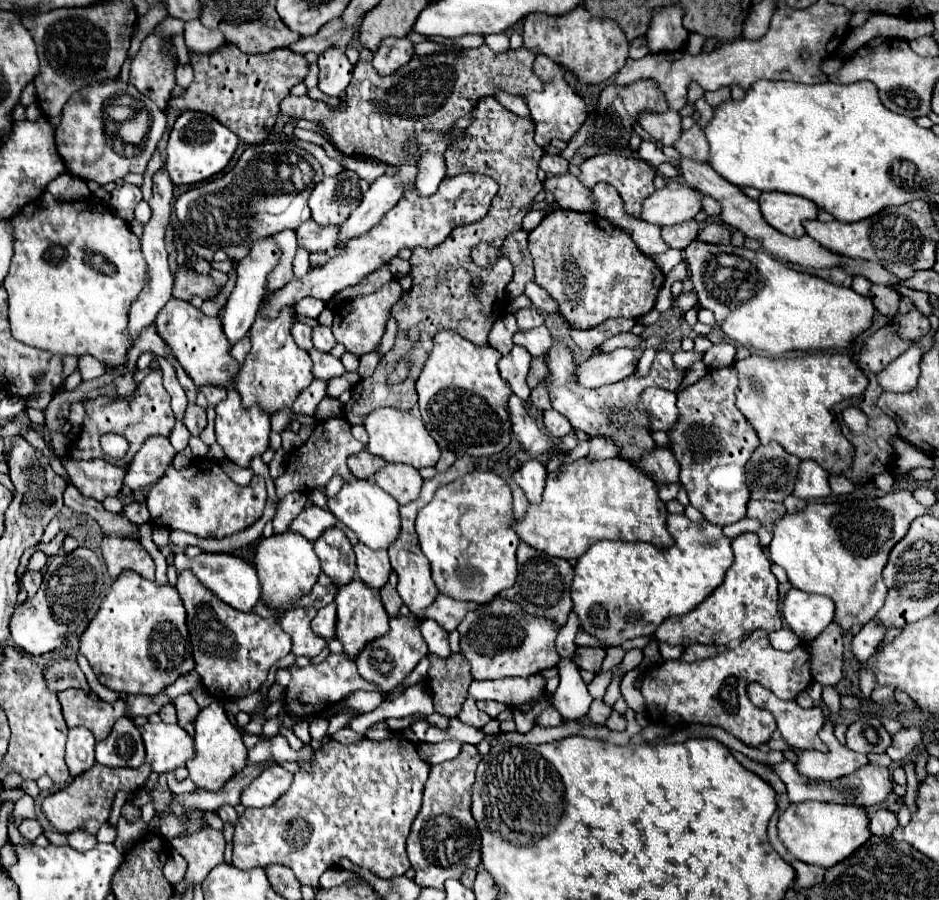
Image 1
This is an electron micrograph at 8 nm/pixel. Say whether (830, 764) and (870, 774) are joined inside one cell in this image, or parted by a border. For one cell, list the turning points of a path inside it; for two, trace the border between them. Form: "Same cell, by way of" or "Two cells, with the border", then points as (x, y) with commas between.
Two cells, with the border (795, 765), (800, 776), (803, 776), (810, 782), (833, 782), (838, 778), (856, 773), (862, 766), (869, 763)

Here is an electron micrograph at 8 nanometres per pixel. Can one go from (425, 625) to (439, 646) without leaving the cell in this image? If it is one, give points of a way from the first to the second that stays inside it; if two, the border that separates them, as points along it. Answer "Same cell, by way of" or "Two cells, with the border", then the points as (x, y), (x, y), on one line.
Same cell, by way of (431, 640)

